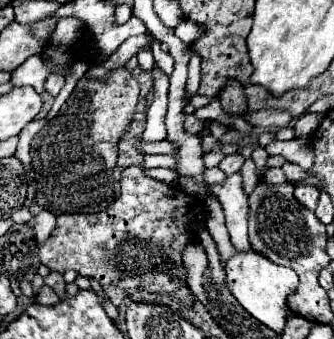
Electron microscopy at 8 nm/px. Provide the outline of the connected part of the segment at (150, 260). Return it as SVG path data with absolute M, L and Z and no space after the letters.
M135 165L125 167L121 171L119 185L121 193L103 211L93 215L79 215L79 213L59 215L51 237L39 245L41 263L59 273L63 273L65 269L73 269L83 277L97 279L105 291L105 297L117 307L133 293L157 305L193 305L193 297L187 287L187 269L183 263L183 251L187 243L197 239L195 223L201 225L207 219L207 209L203 201L185 193L179 185L145 177L143 171Z

